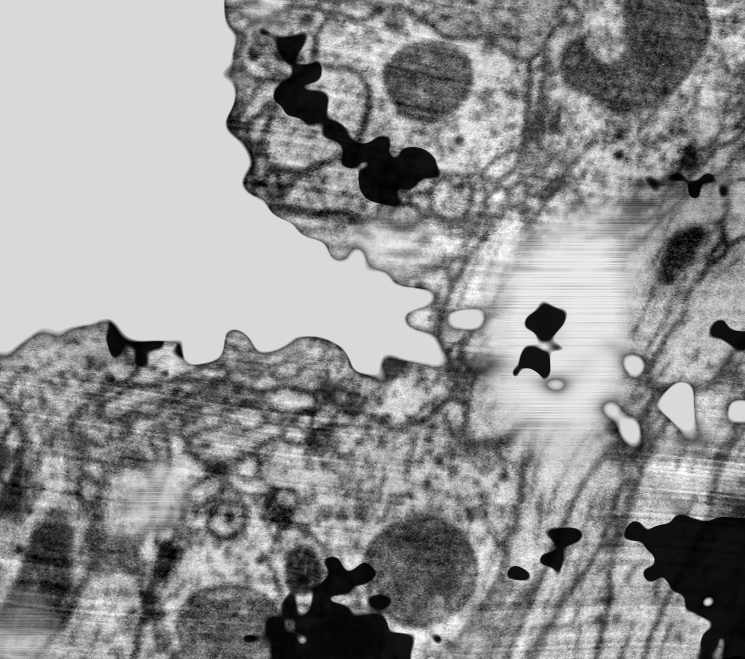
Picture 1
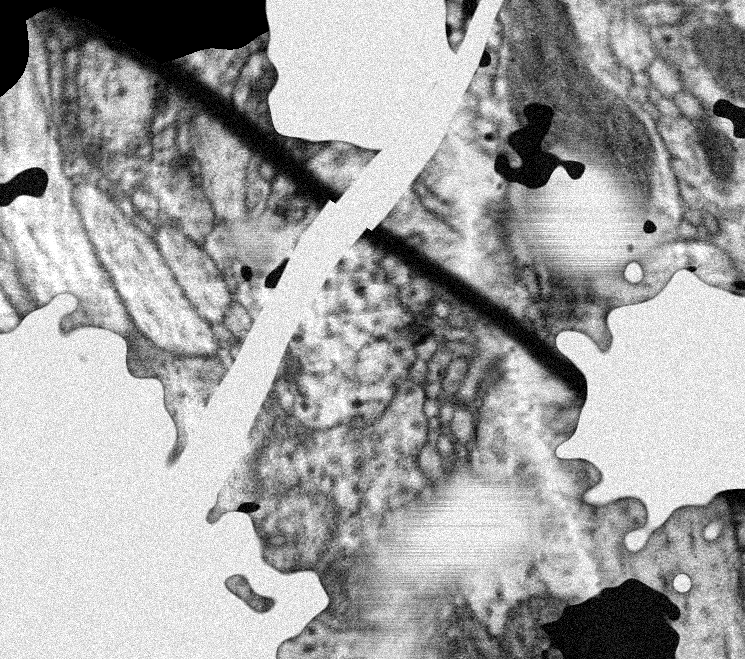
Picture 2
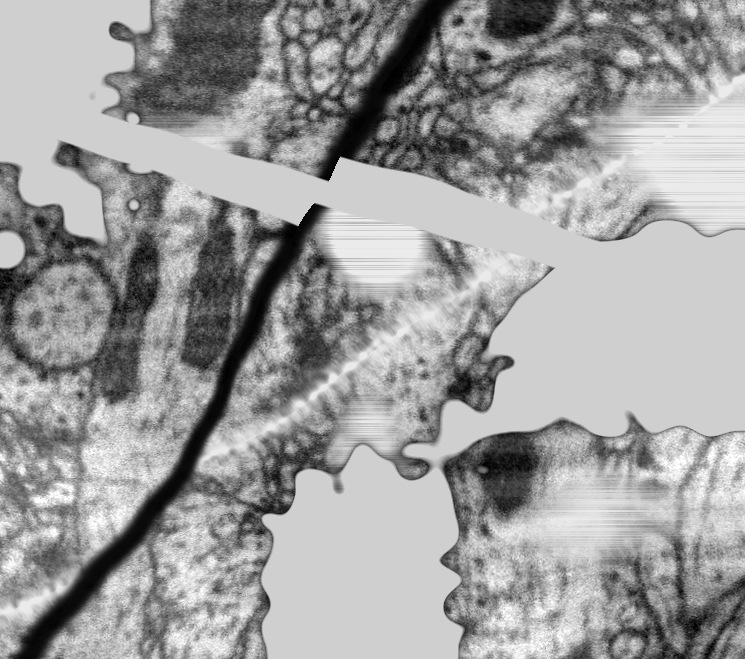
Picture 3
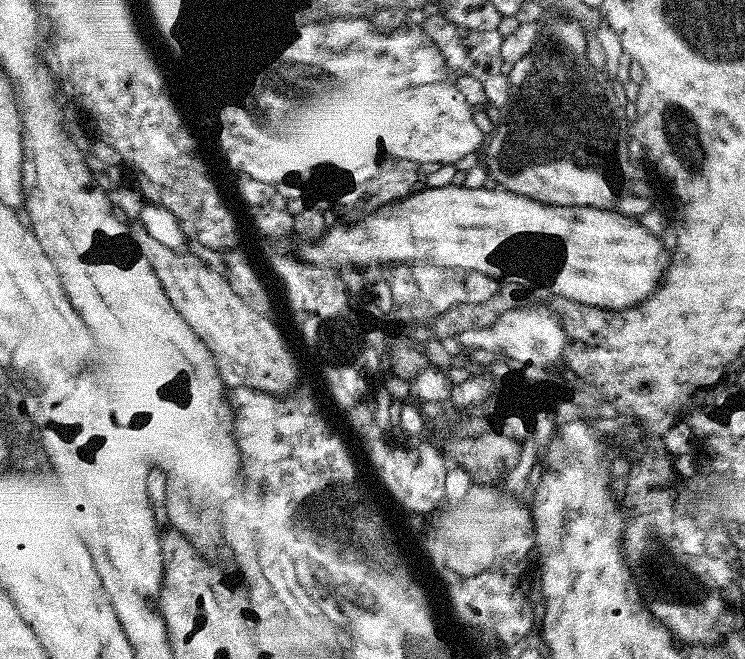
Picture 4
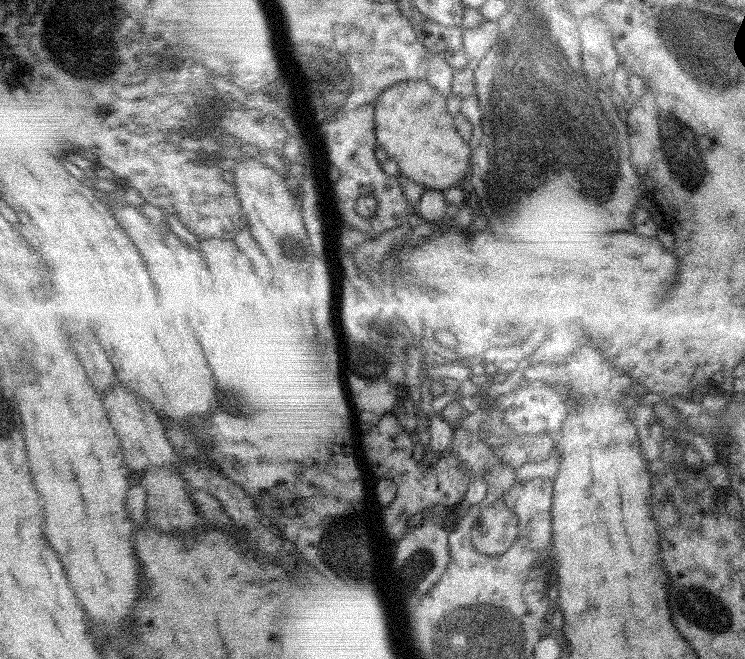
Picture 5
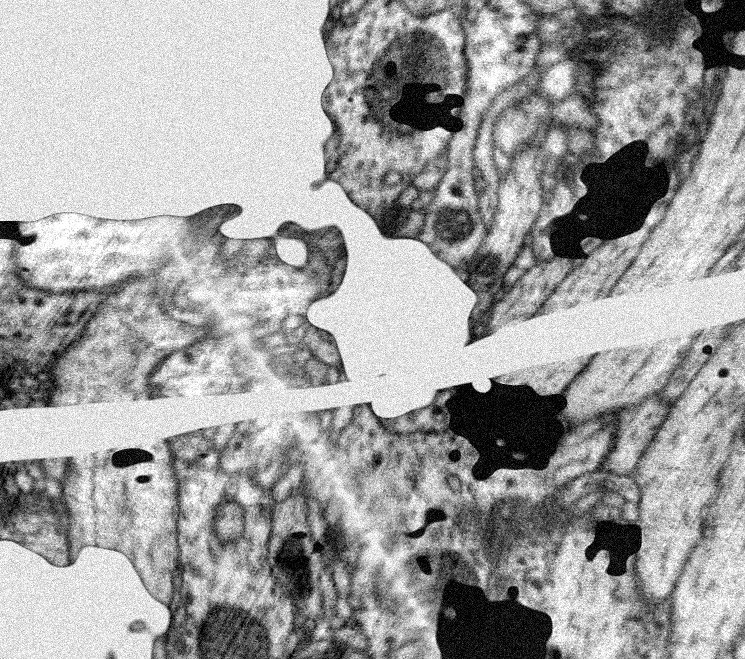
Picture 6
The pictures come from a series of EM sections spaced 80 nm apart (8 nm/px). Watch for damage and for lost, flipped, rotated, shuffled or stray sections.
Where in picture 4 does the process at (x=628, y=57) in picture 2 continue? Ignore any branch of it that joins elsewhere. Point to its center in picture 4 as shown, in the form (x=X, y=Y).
(x=613, y=48)

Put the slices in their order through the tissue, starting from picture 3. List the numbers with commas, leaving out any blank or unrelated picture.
3, 2, 6, 5, 4, 1

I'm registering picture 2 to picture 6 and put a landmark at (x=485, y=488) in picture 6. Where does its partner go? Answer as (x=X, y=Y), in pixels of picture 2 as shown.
(x=280, y=487)

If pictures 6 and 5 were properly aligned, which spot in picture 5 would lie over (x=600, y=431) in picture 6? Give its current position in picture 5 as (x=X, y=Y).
(x=164, y=414)

